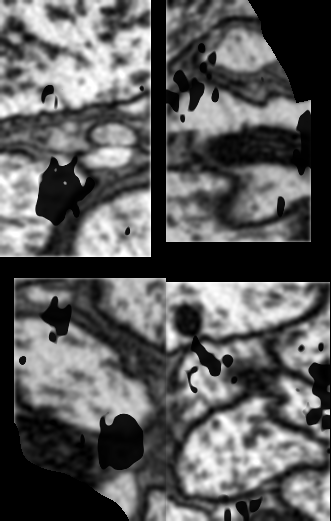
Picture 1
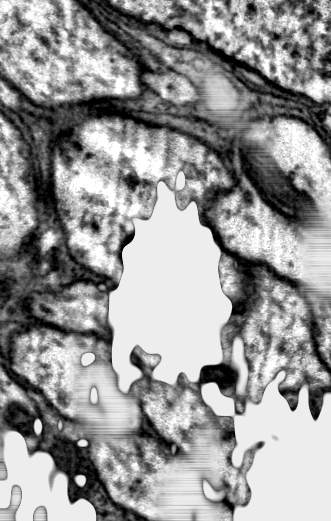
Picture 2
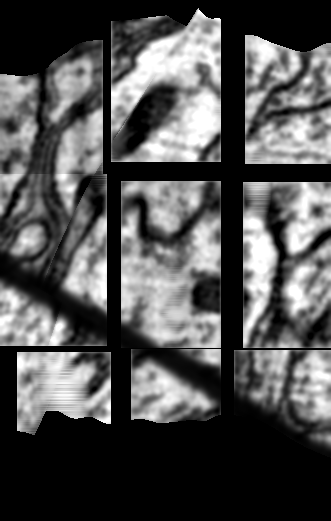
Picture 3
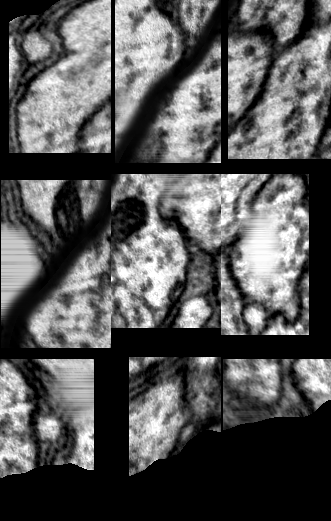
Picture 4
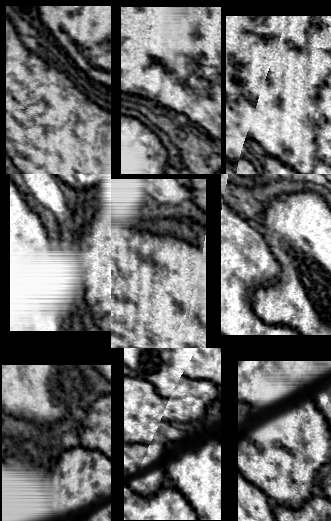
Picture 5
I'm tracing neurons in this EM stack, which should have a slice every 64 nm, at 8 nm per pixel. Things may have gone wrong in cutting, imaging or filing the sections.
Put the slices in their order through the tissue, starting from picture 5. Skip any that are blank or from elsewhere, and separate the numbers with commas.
5, 1, 2, 3, 4

